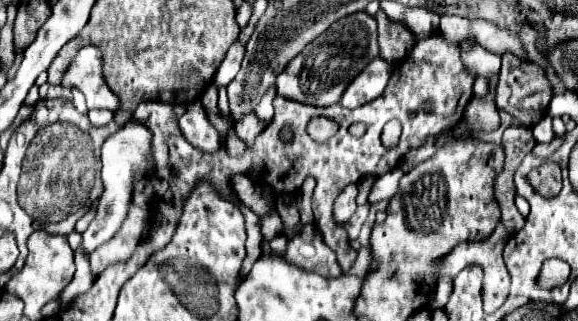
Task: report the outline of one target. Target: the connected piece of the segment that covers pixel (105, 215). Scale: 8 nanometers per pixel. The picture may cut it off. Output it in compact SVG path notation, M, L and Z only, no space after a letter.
M126 122L116 134L112 134L104 146L102 146L102 180L104 180L104 194L100 196L98 204L98 214L92 220L90 228L82 234L82 244L80 250L82 254L92 254L100 244L108 242L116 230L122 226L128 206L132 202L132 178L136 172L142 172L144 176L152 174L152 152L150 152L150 132L144 128L144 124L136 122Z

